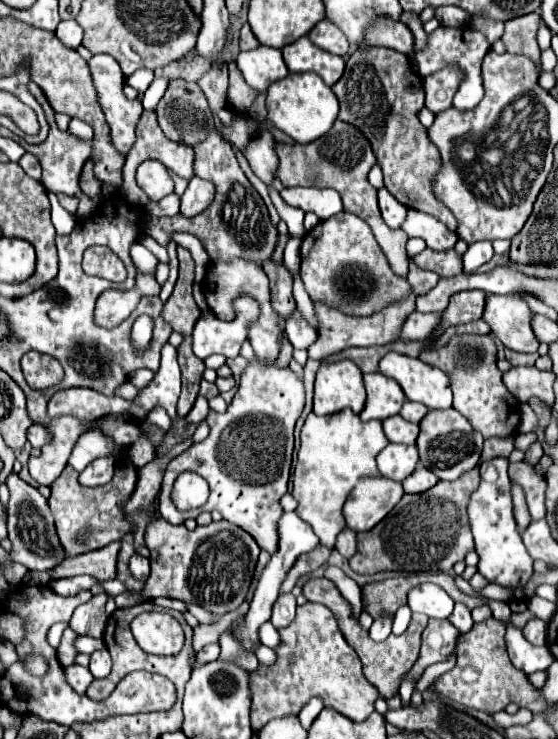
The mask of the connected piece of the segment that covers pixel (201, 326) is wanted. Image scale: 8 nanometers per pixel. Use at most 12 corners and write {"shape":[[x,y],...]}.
{"shape":[[234,302],[233,322],[205,311],[192,333],[199,358],[223,354],[235,358],[247,340],[257,302]]}

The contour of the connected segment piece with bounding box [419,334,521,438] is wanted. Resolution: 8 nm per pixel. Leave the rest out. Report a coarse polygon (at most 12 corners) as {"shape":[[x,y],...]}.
{"shape":[[455,334],[419,360],[451,382],[483,438],[511,436],[517,398],[487,334]]}

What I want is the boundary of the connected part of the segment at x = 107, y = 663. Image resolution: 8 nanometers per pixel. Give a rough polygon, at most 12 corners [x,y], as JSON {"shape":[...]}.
{"shape":[[109,652],[91,654],[89,670],[93,678],[105,678],[111,672]]}

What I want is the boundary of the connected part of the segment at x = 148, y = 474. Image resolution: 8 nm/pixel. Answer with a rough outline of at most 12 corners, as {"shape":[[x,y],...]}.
{"shape":[[189,440],[177,444],[165,458],[139,468],[137,488],[125,506],[131,514],[155,500],[163,470],[181,454]]}

